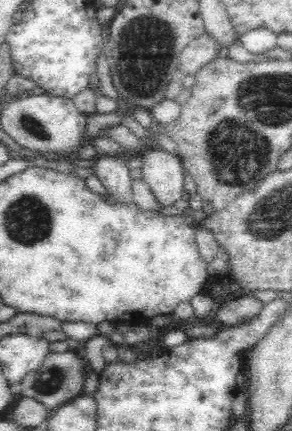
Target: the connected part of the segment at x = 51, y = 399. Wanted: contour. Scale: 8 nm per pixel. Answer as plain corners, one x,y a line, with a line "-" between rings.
51,351
37,370
26,374
21,379
21,396
43,403
50,411
52,408
83,394
86,372
86,364
82,362
81,357
77,356
77,351

